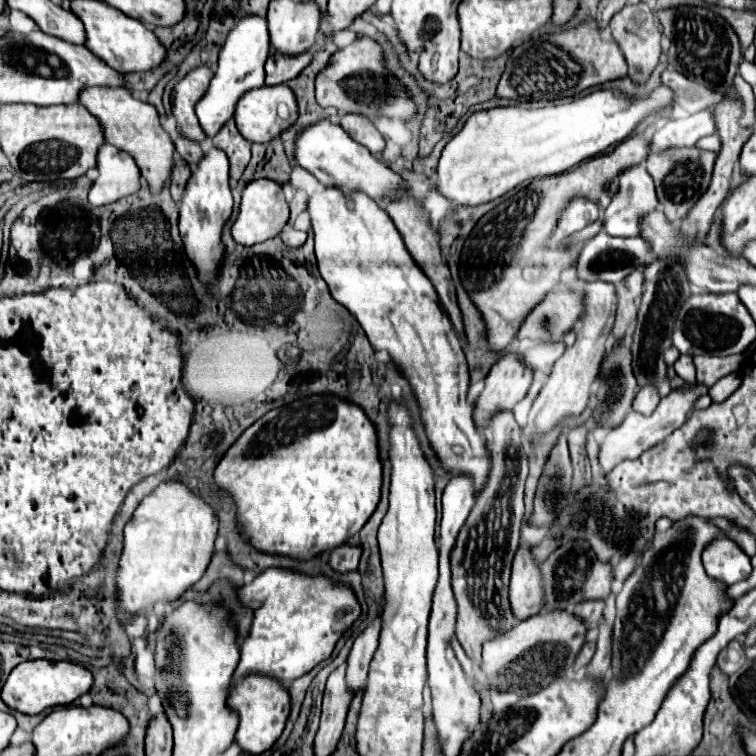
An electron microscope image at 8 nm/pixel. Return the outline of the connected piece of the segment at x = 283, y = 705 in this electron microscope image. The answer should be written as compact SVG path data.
M250 673L234 683L228 697L228 705L240 713L240 727L234 741L242 747L242 751L258 755L270 749L282 735L286 719L290 715L290 693L286 685L274 677L266 677L262 673Z

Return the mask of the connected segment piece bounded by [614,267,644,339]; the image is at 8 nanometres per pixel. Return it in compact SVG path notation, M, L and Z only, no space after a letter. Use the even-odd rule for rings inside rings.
M636 269L636 273L630 273L626 277L626 281L622 285L616 287L618 293L618 311L616 311L616 339L622 339L622 335L626 333L628 325L636 319L636 309L638 309L638 301L642 295L642 269Z

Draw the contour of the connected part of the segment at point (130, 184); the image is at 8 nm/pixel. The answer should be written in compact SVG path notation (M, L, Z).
M104 143L98 151L98 179L90 189L90 203L94 207L110 205L122 197L134 195L140 189L140 171L134 159Z

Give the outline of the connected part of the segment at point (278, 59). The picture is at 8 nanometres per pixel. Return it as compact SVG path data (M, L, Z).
M314 47L296 57L272 53L266 61L266 85L280 85L280 83L286 83L292 77L296 77L310 63L312 53L314 53Z

